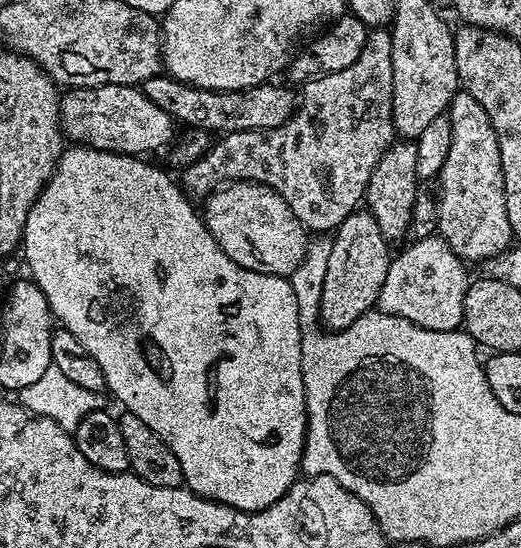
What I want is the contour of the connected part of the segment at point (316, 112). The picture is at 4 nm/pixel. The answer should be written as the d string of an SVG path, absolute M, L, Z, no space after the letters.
M371 28L367 31L367 45L357 60L349 65L349 68L344 68L337 72L329 72L302 83L295 113L291 115L291 119L288 122L268 130L250 130L249 132L233 132L232 134L222 135L218 139L220 142L216 146L214 143L198 162L190 163L189 170L191 170L191 175L187 178L187 186L185 182L185 190L191 196L196 196L195 194L207 196L220 184L253 182L278 192L285 200L285 204L289 204L289 208L293 208L293 216L297 216L297 220L301 220L301 224L308 231L327 230L327 232L333 232L350 214L354 214L360 209L367 192L369 176L373 176L373 168L377 168L381 156L391 147L391 143L396 141L396 138L395 125L393 124L393 44L391 43L391 31L387 28Z

